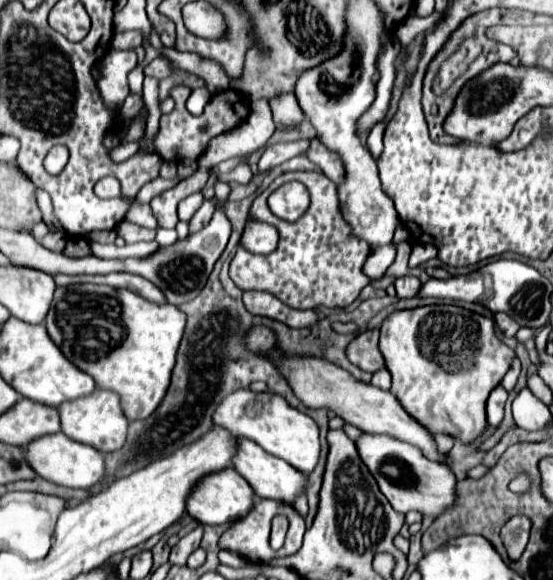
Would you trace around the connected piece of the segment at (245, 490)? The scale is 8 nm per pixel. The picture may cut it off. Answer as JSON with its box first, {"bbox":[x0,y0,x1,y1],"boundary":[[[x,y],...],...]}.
{"bbox":[187,468,255,526],"boundary":[[[229,468],[227,472],[219,472],[215,476],[207,476],[207,480],[203,480],[203,484],[199,484],[199,488],[195,488],[195,496],[191,496],[191,500],[187,500],[187,512],[201,524],[211,524],[211,526],[241,520],[253,510],[253,506],[255,506],[253,488],[233,468]]]}

